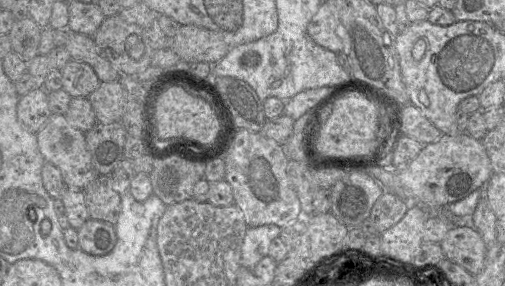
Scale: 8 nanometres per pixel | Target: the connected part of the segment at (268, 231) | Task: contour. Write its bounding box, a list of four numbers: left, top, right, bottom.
[241,224,281,270]

